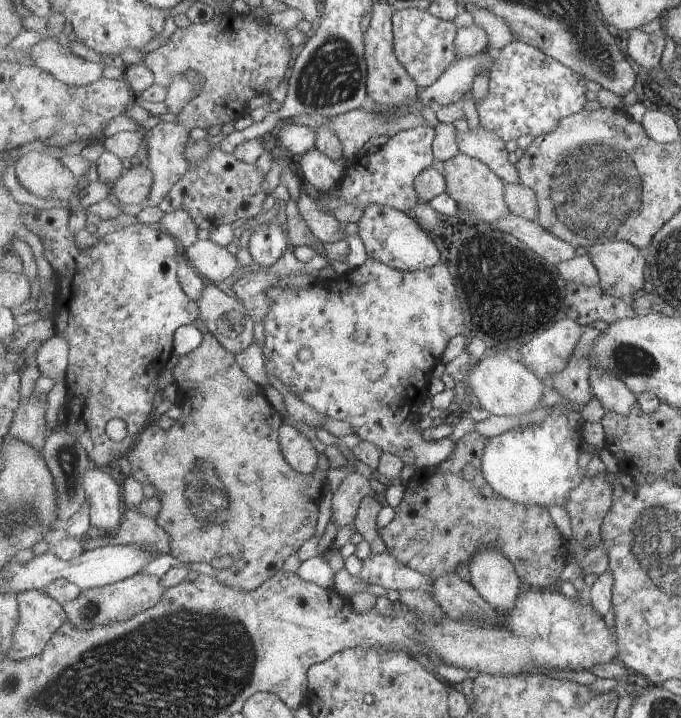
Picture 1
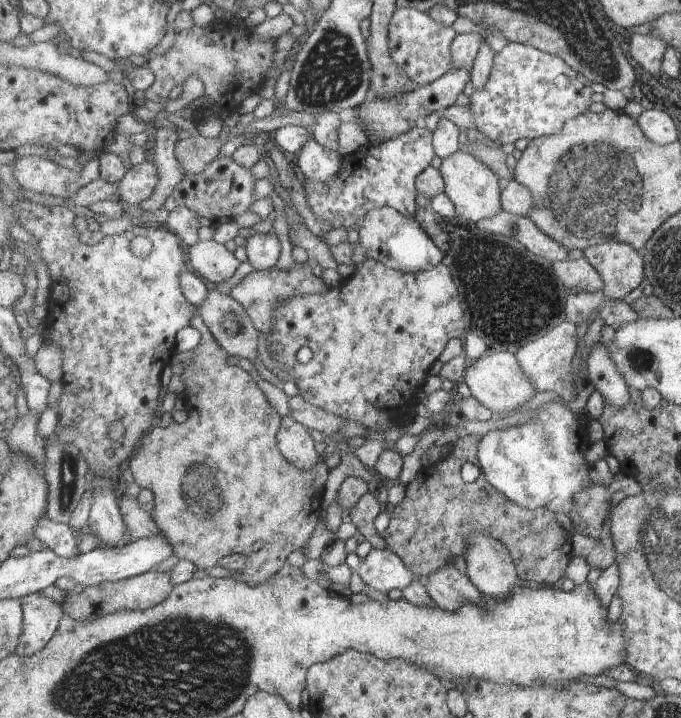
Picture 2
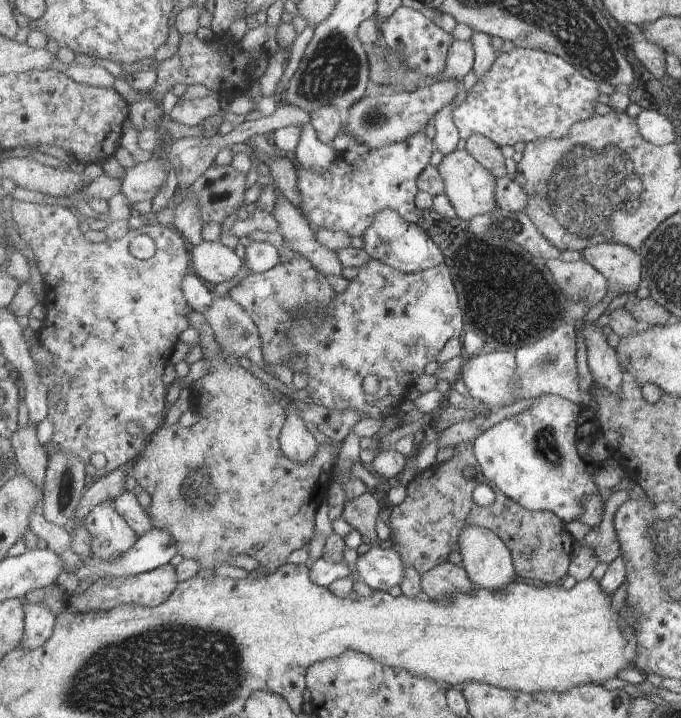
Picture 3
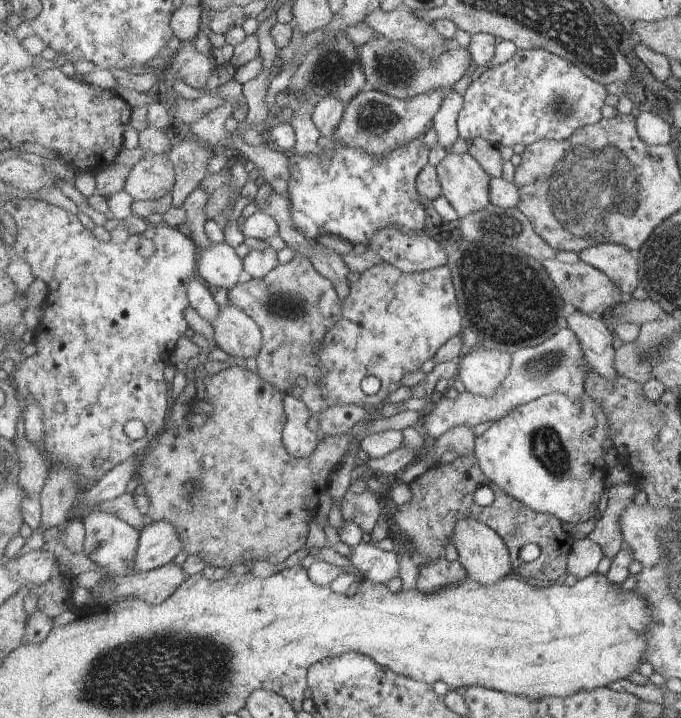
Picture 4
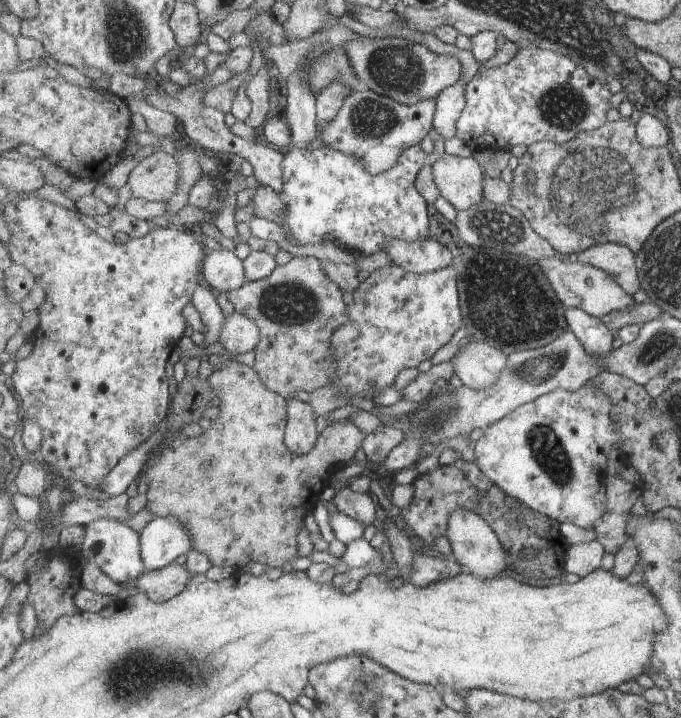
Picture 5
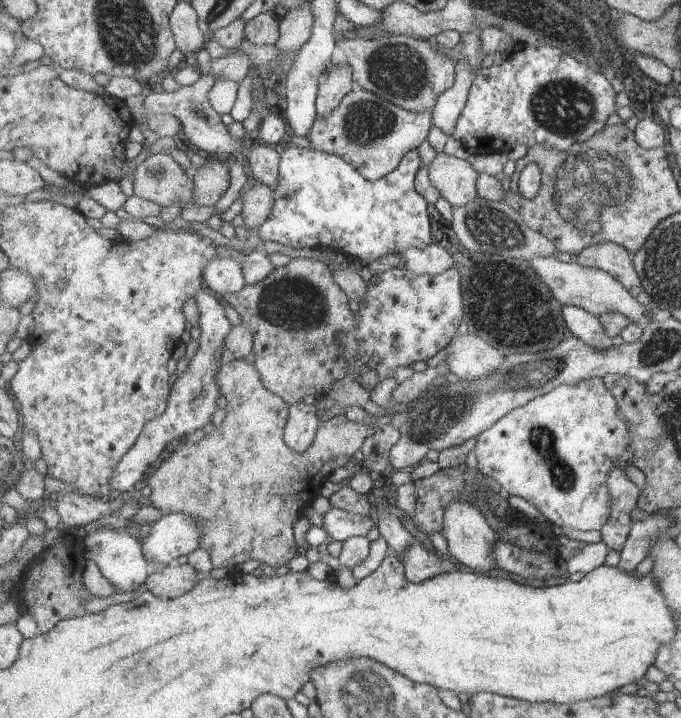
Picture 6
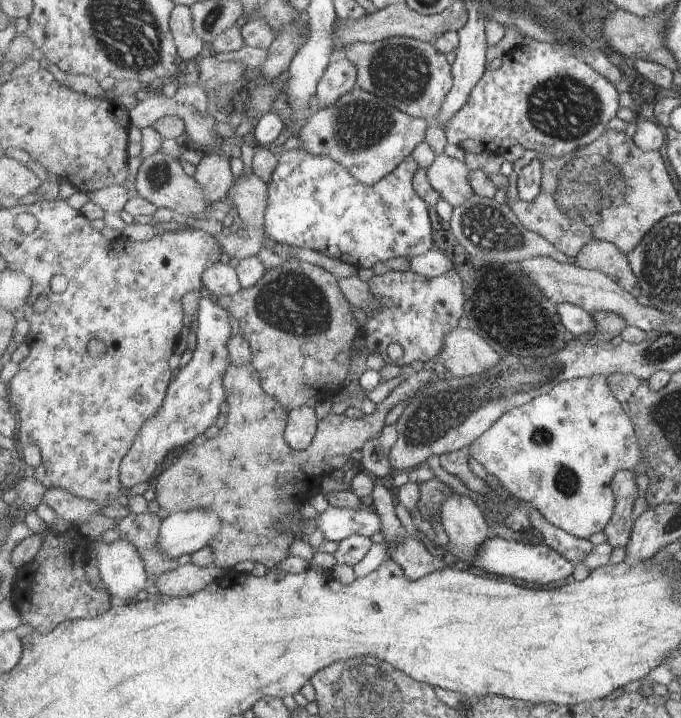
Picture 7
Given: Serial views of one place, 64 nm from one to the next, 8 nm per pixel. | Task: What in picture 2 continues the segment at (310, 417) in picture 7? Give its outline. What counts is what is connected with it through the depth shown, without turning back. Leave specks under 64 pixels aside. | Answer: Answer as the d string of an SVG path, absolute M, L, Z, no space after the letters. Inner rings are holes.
M291 415L284 417L277 439L280 451L297 468L311 470L317 464L319 453L315 448L315 440L311 438L309 429Z

